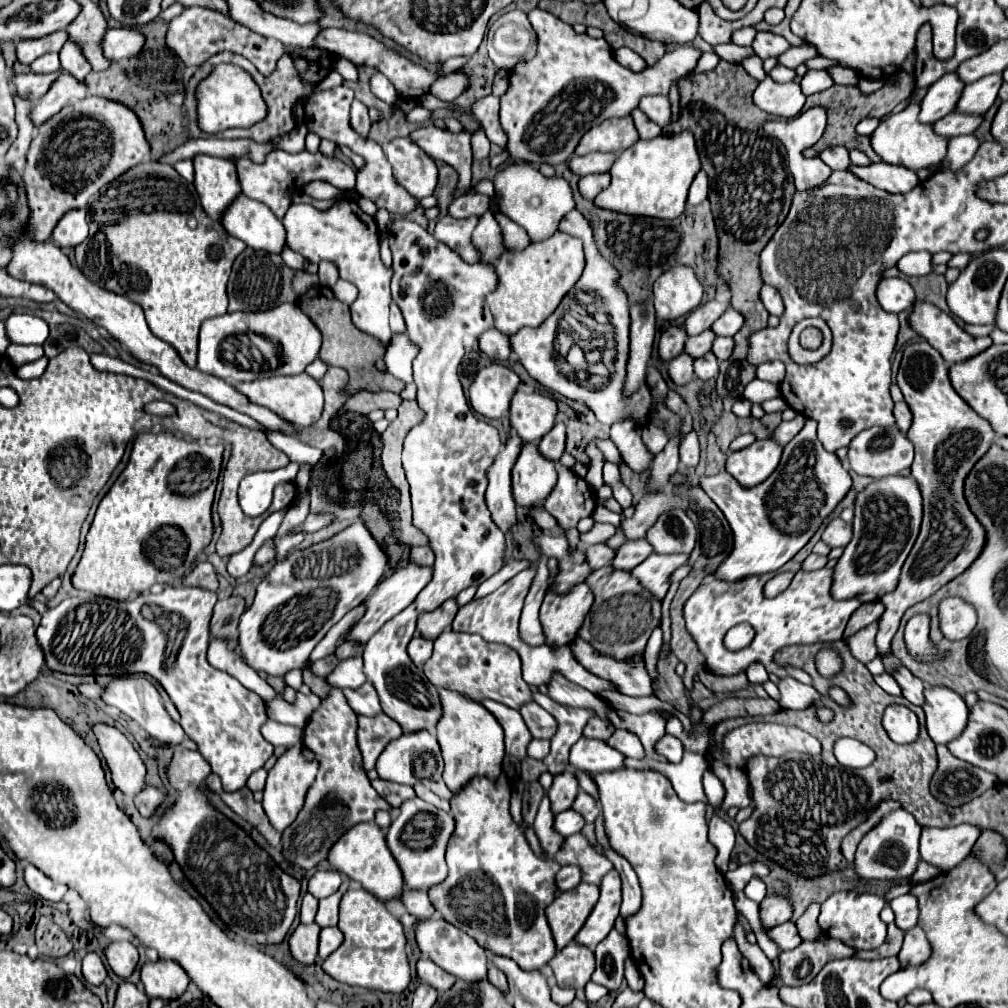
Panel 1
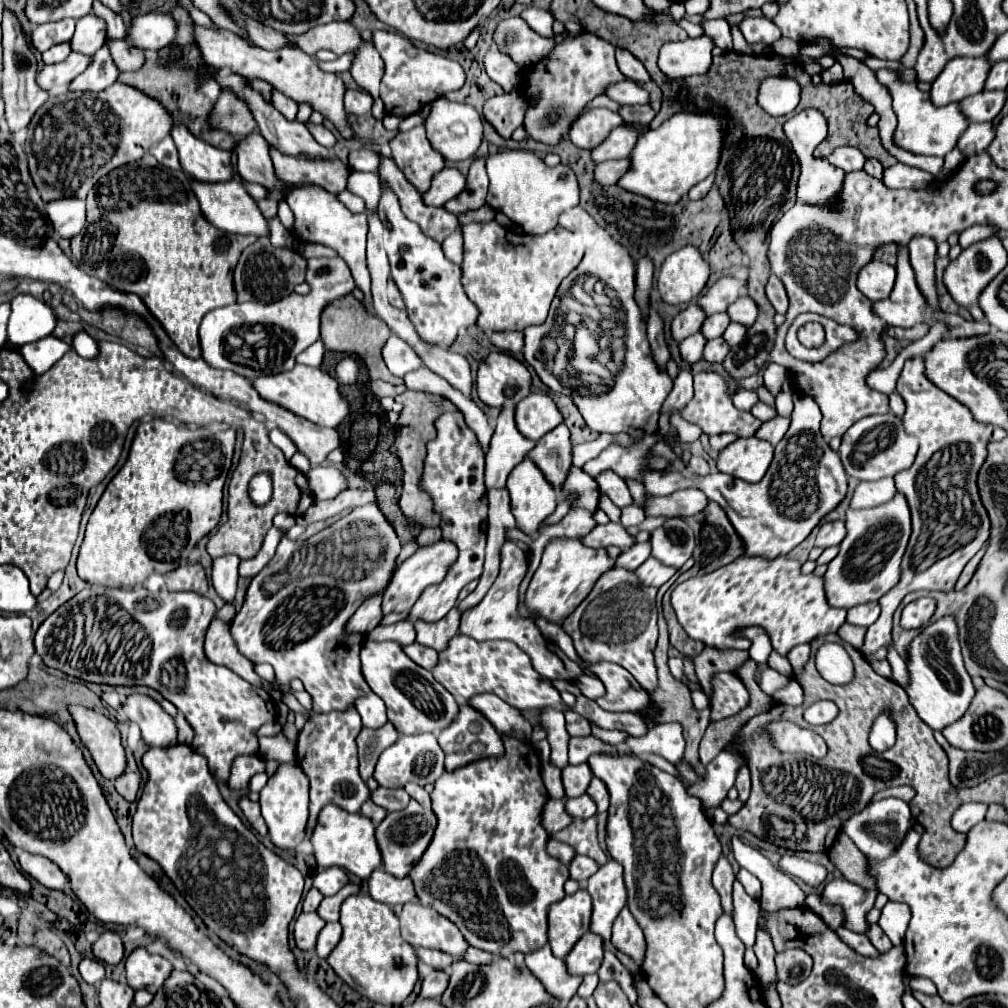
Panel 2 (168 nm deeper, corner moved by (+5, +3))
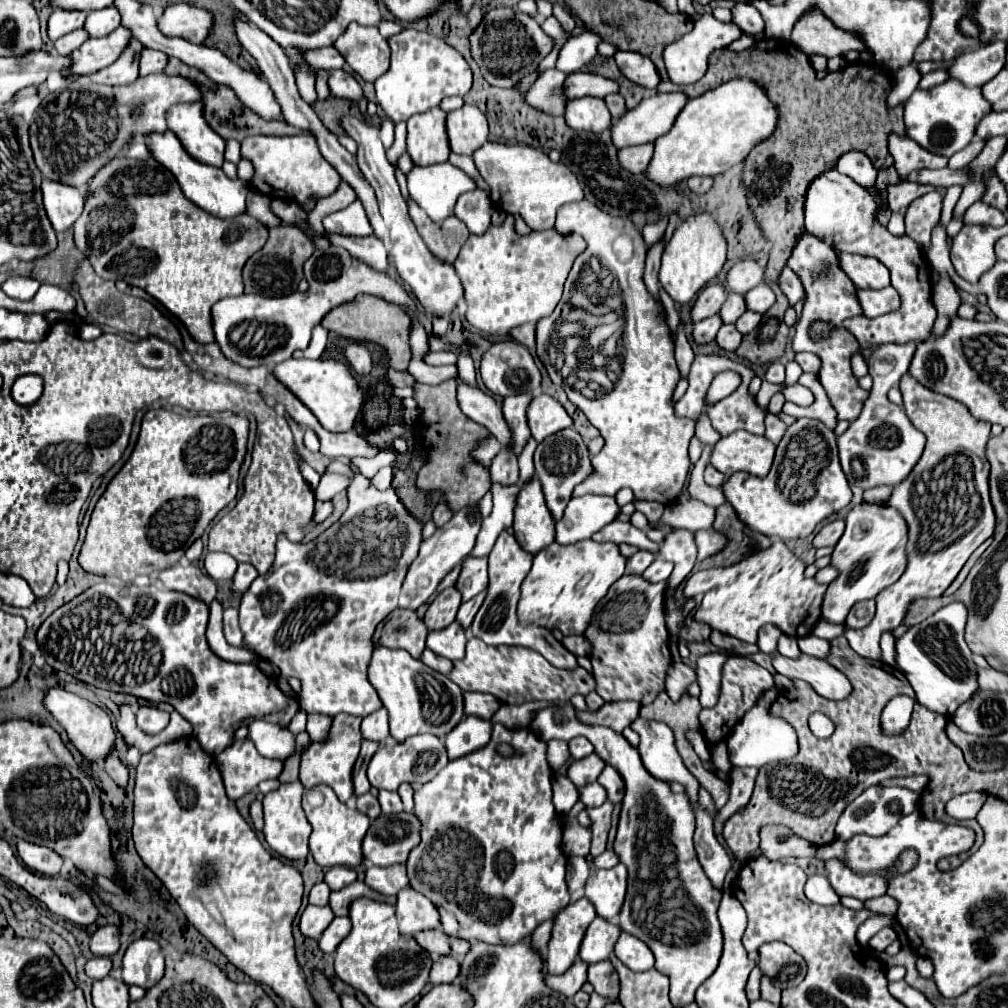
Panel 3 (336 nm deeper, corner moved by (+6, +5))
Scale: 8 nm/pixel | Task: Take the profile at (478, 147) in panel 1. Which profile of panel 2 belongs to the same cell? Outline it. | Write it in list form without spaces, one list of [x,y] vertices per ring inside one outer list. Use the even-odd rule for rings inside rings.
[[[476,157],[470,165],[468,177],[466,177],[466,189],[450,199],[444,209],[450,213],[462,213],[468,209],[478,209],[486,203],[486,189],[488,189],[488,175],[486,175],[486,159]]]

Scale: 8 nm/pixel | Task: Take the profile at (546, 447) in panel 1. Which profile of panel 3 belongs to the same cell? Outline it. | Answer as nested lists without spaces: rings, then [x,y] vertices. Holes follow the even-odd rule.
[[[565,429],[559,431],[557,435],[551,435],[549,439],[545,439],[545,443],[539,443],[535,449],[535,477],[539,479],[541,487],[543,487],[543,495],[545,495],[545,503],[551,511],[551,515],[555,517],[555,521],[559,521],[563,517],[565,505],[569,503],[573,489],[583,483],[589,475],[593,475],[593,465],[589,459],[589,449],[583,443],[583,437],[575,431],[575,429]]]

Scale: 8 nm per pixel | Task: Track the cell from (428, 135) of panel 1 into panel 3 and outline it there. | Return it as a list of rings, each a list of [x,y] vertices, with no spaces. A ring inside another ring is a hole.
[[[463,105],[461,109],[447,115],[447,135],[451,151],[459,155],[471,155],[487,141],[489,125],[477,107]]]

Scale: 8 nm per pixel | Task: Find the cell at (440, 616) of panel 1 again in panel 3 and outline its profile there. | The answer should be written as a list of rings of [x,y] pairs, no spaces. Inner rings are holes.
[[[457,621],[451,623],[451,627],[447,627],[445,631],[433,631],[427,637],[427,647],[433,653],[447,657],[451,661],[465,657],[465,643],[467,643],[465,631],[463,627],[457,627]]]

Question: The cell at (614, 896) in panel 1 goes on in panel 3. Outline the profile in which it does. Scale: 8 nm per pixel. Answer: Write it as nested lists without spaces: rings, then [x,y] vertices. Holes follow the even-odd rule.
[[[619,863],[613,869],[597,869],[589,875],[589,881],[585,885],[585,897],[595,905],[597,915],[605,915],[605,919],[617,919],[621,905],[623,905],[623,897],[625,897],[625,889],[627,889],[627,867],[623,863]]]

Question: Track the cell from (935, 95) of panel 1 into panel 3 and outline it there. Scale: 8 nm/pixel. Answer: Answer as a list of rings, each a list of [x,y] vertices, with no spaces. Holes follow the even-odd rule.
[[[993,41],[977,51],[957,57],[949,69],[953,79],[961,79],[967,87],[981,87],[1005,67],[1005,41]]]

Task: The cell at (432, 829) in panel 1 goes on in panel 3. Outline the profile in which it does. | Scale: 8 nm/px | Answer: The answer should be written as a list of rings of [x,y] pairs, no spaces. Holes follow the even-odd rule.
[[[415,813],[379,815],[371,821],[363,839],[363,859],[379,867],[405,863],[409,851],[419,843],[419,823]]]

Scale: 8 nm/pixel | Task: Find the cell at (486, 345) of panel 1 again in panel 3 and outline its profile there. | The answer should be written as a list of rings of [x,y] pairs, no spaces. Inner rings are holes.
[[[521,325],[521,327],[511,331],[511,337],[515,341],[523,343],[525,347],[529,347],[531,351],[535,349],[535,325]]]

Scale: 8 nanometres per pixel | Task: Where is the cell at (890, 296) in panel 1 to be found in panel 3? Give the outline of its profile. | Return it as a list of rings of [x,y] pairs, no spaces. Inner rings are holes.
[[[839,253],[837,257],[839,257],[839,267],[855,283],[855,287],[883,289],[889,285],[889,269],[881,261],[851,253]]]

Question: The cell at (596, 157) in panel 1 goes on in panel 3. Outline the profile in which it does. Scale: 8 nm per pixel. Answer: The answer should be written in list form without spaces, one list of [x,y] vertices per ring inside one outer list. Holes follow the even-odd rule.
[[[657,93],[643,99],[613,125],[613,143],[617,143],[617,149],[653,143],[673,127],[687,99],[685,93]]]

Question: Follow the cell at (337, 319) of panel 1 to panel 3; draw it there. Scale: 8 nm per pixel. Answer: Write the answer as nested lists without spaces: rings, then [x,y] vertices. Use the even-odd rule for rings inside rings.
[[[357,295],[351,303],[345,303],[341,307],[335,307],[325,315],[321,325],[329,331],[339,333],[341,337],[349,337],[355,341],[371,341],[387,351],[389,367],[407,369],[411,359],[411,347],[409,347],[409,329],[411,329],[411,317],[395,303],[387,303],[383,299],[377,299],[373,295]]]

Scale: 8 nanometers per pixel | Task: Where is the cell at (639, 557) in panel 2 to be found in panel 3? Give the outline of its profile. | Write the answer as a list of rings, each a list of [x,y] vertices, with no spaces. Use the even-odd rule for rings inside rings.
[[[637,551],[633,557],[627,559],[627,567],[629,567],[629,573],[637,573],[641,575],[651,563],[653,563],[655,555],[649,553],[649,551]]]

